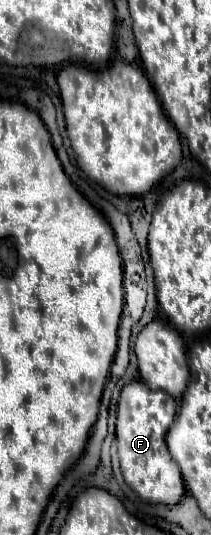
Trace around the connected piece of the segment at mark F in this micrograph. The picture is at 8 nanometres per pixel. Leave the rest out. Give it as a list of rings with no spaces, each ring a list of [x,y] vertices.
[[[132,380],[120,392],[116,442],[120,468],[126,484],[148,504],[176,504],[184,494],[184,480],[178,464],[166,448],[166,432],[176,416],[176,400],[162,390],[150,390],[144,380]]]

